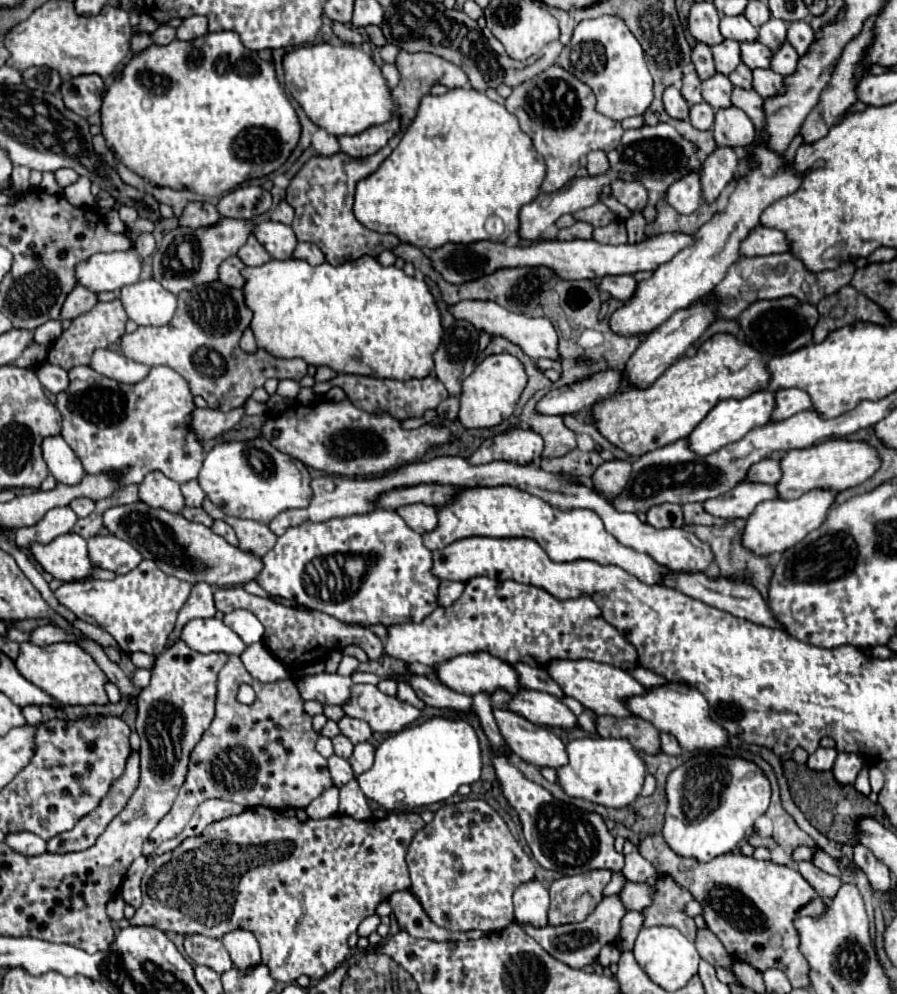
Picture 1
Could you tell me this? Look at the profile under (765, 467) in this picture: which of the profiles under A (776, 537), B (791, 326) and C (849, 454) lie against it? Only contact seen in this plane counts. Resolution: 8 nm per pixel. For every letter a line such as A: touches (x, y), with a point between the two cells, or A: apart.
A: apart
B: apart
C: touches (780, 471)

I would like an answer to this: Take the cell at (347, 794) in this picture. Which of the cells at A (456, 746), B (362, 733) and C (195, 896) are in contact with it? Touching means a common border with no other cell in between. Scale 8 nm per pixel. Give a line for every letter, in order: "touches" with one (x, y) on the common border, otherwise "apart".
A: touches (362, 791)
B: apart
C: touches (354, 817)

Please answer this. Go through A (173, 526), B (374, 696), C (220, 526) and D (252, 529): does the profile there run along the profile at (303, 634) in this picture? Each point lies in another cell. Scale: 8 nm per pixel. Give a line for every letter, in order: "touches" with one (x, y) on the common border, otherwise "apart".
A: touches (227, 587)
B: apart
C: apart
D: apart

